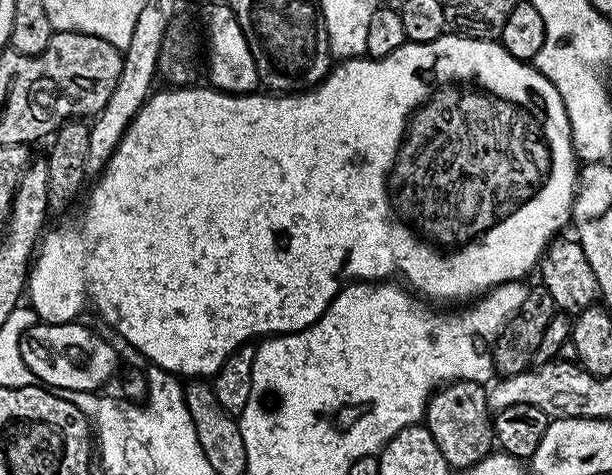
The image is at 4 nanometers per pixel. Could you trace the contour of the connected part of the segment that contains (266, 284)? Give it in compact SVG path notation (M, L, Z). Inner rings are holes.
M446 34L446 35L444 35L444 36L440 36L440 37L439 37L439 38L435 38L435 39L434 39L434 40L432 40L432 41L431 41L431 42L423 42L423 43L422 43L422 44L410 44L410 43L408 43L408 42L407 42L407 43L405 43L405 44L404 44L404 45L403 45L403 46L399 46L399 50L395 50L395 51L394 51L394 52L392 52L392 53L391 53L391 54L387 54L387 55L386 55L386 56L384 56L384 57L383 57L383 58L379 58L379 59L378 59L378 60L374 60L374 59L372 59L372 58L354 58L354 59L351 59L351 60L343 60L343 61L340 61L340 63L338 63L338 64L337 64L337 65L336 65L336 66L333 66L333 67L330 67L330 69L329 69L329 75L328 75L328 76L326 76L326 77L325 77L325 79L324 79L324 80L322 80L322 81L321 81L321 83L320 83L320 84L318 84L318 85L317 85L317 87L315 87L315 88L311 88L311 89L308 89L308 90L306 90L306 91L303 91L303 92L290 92L290 93L288 93L288 94L266 94L266 93L265 93L265 92L264 92L264 91L261 91L261 90L258 90L258 91L256 91L256 92L246 92L246 93L244 93L244 94L238 94L238 93L235 93L235 92L220 92L220 90L219 90L219 89L217 89L217 88L214 88L214 87L212 87L212 86L204 86L204 87L205 87L205 88L201 88L201 87L202 87L202 86L190 86L190 87L187 87L187 88L178 88L178 87L176 87L176 86L169 86L169 87L166 87L166 88L165 88L165 89L164 89L164 90L165 90L165 91L166 91L166 92L160 92L160 90L157 90L157 91L154 91L154 92L153 92L153 93L152 93L152 95L150 95L150 97L149 97L149 99L148 99L148 100L146 100L146 102L145 102L145 105L143 105L143 106L142 106L142 108L141 108L141 109L140 109L140 110L139 110L139 112L138 112L138 113L137 113L137 114L135 114L135 118L134 118L134 119L133 119L133 121L131 121L131 122L130 122L130 124L129 124L129 125L128 125L128 126L127 126L127 130L126 130L126 131L125 131L125 133L124 133L124 134L123 134L123 138L122 138L122 140L121 140L121 141L120 141L120 142L119 142L119 144L118 144L118 146L117 146L117 148L116 148L116 150L115 150L115 151L114 151L114 153L113 153L113 154L111 154L111 156L110 156L110 158L109 158L109 160L108 160L108 161L107 161L107 162L106 162L106 164L105 164L105 167L104 167L104 168L103 168L103 169L102 169L102 170L101 170L101 171L100 171L100 173L99 173L99 175L98 175L98 176L97 176L97 177L96 177L96 179L94 179L94 180L97 180L97 179L98 179L98 180L97 180L97 181L95 181L95 182L94 182L94 184L93 184L93 189L91 189L91 190L90 190L90 192L89 192L89 201L87 201L87 202L86 202L86 204L85 204L85 225L83 225L83 226L82 226L82 228L80 228L80 226L79 226L79 225L77 225L77 224L61 224L61 225L59 225L59 226L58 226L58 228L53 228L53 229L51 229L51 228L52 228L52 227L50 227L50 228L49 228L49 229L48 229L48 231L46 231L46 232L45 232L45 233L44 233L44 236L43 236L43 239L42 239L42 240L41 240L41 241L40 241L40 244L39 244L39 247L38 247L38 248L37 248L37 249L36 249L36 252L35 252L35 259L34 259L34 260L33 260L33 261L32 261L32 264L31 264L31 267L30 267L30 270L29 270L29 279L28 279L28 281L27 281L27 300L30 300L30 302L31 302L31 303L33 303L33 308L34 308L34 310L35 310L35 311L37 311L37 316L36 316L36 319L37 319L37 320L38 320L38 321L41 321L41 322L44 322L44 323L46 323L46 324L53 324L53 325L61 325L61 324L70 324L70 323L74 323L74 322L75 322L75 321L76 321L76 318L77 318L77 317L80 317L80 316L77 316L77 315L79 315L79 314L80 314L80 312L81 312L81 311L83 311L83 310L84 310L84 308L85 308L85 303L87 303L87 302L88 302L88 300L89 300L89 296L90 296L90 298L91 298L91 299L93 299L93 308L94 308L94 310L95 310L95 311L97 311L97 312L98 312L98 314L99 314L99 315L101 315L101 316L102 316L102 318L103 318L103 319L105 319L105 320L106 320L106 322L107 322L107 323L109 323L109 324L110 324L110 326L111 326L111 327L113 327L113 328L114 328L114 330L115 330L115 331L117 331L117 332L118 332L118 334L119 334L119 335L121 335L121 336L122 336L122 338L123 338L123 339L125 339L125 340L126 340L126 342L127 342L127 343L129 343L129 344L130 344L130 346L131 346L131 347L133 347L133 348L134 348L134 350L135 350L135 351L137 351L137 352L142 352L142 354L143 354L143 355L145 355L145 356L146 356L146 358L147 358L147 359L149 359L149 360L150 360L150 361L149 361L149 362L148 362L148 363L149 363L149 364L150 364L150 365L152 365L152 367L154 367L154 368L162 368L162 370L163 370L163 371L167 371L167 372L171 372L171 373L173 373L173 375L174 375L174 376L176 376L176 377L178 377L178 378L212 378L212 377L214 377L214 376L216 376L216 375L217 375L217 371L218 371L218 370L219 370L219 366L223 366L223 362L227 362L227 358L228 358L228 357L229 357L229 355L230 355L230 354L232 354L232 352L234 352L234 351L235 351L235 349L237 349L237 348L242 348L242 347L243 347L243 346L244 346L244 344L248 344L248 343L250 343L250 342L253 342L253 341L256 341L256 340L257 340L257 339L258 339L258 338L268 338L268 337L270 337L270 336L272 336L272 335L274 335L274 334L284 334L284 333L287 333L287 332L301 332L301 331L302 331L302 330L303 330L303 329L305 329L305 328L310 328L310 326L311 326L311 325L312 325L312 324L313 324L313 323L314 323L314 322L316 322L316 321L317 321L317 320L318 320L318 318L319 318L319 317L321 317L321 315L322 315L322 314L323 314L323 313L324 313L324 312L325 312L325 311L326 311L326 310L327 310L327 306L328 306L328 305L329 305L329 304L330 304L330 302L332 302L332 300L333 300L333 299L334 299L334 298L336 298L336 297L337 297L337 293L338 293L338 292L340 292L340 291L341 291L341 289L342 289L342 287L343 287L343 279L342 279L342 280L341 280L341 276L346 276L346 277L345 277L345 278L344 278L344 279L345 279L345 280L346 280L346 281L349 281L349 282L385 282L385 281L388 281L388 280L389 280L389 279L390 279L390 278L397 278L397 275L401 275L401 276L405 276L405 280L406 280L406 281L405 281L405 280L404 280L404 283L405 283L405 284L406 284L406 285L408 285L408 287L409 287L409 288L410 288L410 289L412 289L412 291L413 291L413 292L414 292L414 293L417 293L417 294L420 294L420 295L421 295L421 296L422 296L422 297L424 297L424 299L425 299L425 300L426 300L426 301L429 301L429 302L441 302L441 301L437 301L437 300L465 300L465 301L461 301L461 302L469 302L469 301L472 301L472 300L473 300L473 299L474 299L474 298L477 298L477 297L480 297L480 296L481 296L481 295L482 295L482 294L484 294L484 293L486 293L486 292L488 292L488 291L489 291L489 289L490 289L490 288L496 288L496 287L497 287L497 285L498 285L498 284L506 284L506 283L507 283L507 282L511 282L511 281L512 281L512 280L519 280L519 281L524 281L524 280L525 280L525 279L526 279L526 277L525 277L525 275L527 275L527 274L528 274L528 272L529 272L529 271L531 271L531 270L532 270L532 268L533 268L533 271L534 271L534 269L536 269L536 268L537 268L537 267L538 267L538 264L539 264L539 261L540 261L540 259L541 259L541 257L542 257L542 256L544 256L544 255L545 255L545 249L546 249L546 248L548 248L548 247L549 247L549 245L550 245L550 244L552 244L552 243L553 243L553 241L554 241L554 239L555 239L555 237L556 237L556 236L557 236L557 235L558 235L558 233L560 233L560 232L557 232L557 231L559 231L559 230L560 230L560 228L561 228L561 227L563 227L563 226L564 226L564 224L565 224L565 227L566 227L566 225L568 225L568 224L569 224L569 223L570 223L570 220L571 220L571 213L572 213L572 211L573 211L573 198L574 198L574 196L576 196L576 194L577 194L577 182L578 182L578 179L579 179L579 159L578 159L578 157L577 157L577 154L576 154L576 151L575 151L575 150L574 150L574 149L573 149L573 142L572 142L572 134L573 134L573 132L574 132L574 131L575 131L575 129L574 129L574 127L573 127L573 125L572 125L572 123L571 123L571 113L570 113L570 111L569 111L569 109L568 109L568 107L567 107L567 106L566 106L566 104L565 104L565 103L564 103L564 102L563 102L563 98L559 98L559 90L555 90L555 86L554 86L554 85L553 85L553 83L551 83L551 81L550 81L550 80L548 80L548 79L547 79L547 77L545 77L545 76L544 76L544 74L543 74L543 73L541 73L541 72L540 72L540 70L538 70L538 69L537 69L537 68L535 68L535 67L533 67L533 65L532 65L532 63L529 63L529 62L526 62L526 61L524 61L524 60L520 60L520 59L519 59L519 58L515 58L515 57L514 57L514 56L512 56L512 55L511 55L511 54L507 54L507 50L506 50L506 49L505 49L505 48L504 48L504 47L503 47L503 46L502 46L502 44L501 44L501 43L500 43L500 42L498 42L498 41L496 41L496 40L476 40L476 39L475 39L475 38L467 38L467 37L466 37L466 36L458 36L458 35L456 35L456 34Z

